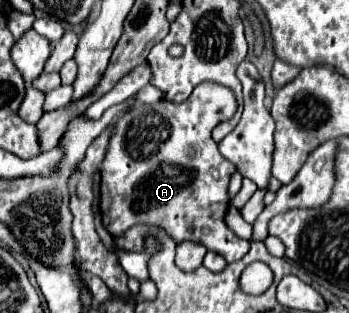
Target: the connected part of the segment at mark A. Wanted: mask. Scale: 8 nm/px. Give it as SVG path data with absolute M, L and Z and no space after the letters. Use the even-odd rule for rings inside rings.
M203 81L193 89L189 107L173 109L173 119L165 115L155 119L119 119L101 165L99 207L105 229L111 235L121 235L131 225L157 223L177 243L183 239L203 243L227 263L243 259L249 251L249 241L237 237L225 223L229 209L227 187L235 165L219 153L211 137L213 127L221 119L231 119L235 111L233 89ZM159 119L163 119L163 125Z

